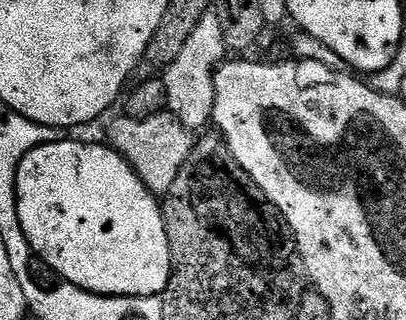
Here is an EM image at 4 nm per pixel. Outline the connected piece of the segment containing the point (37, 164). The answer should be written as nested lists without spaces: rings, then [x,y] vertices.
[[[58,140],[55,142],[45,142],[42,146],[37,146],[23,160],[17,169],[17,211],[19,212],[19,224],[29,241],[29,249],[34,255],[37,254],[58,274],[61,280],[71,285],[78,286],[83,290],[88,290],[91,294],[103,294],[122,299],[125,294],[153,294],[160,295],[164,286],[169,282],[169,271],[171,263],[169,261],[169,241],[167,232],[163,229],[165,215],[163,213],[162,203],[158,195],[152,194],[141,177],[133,171],[129,161],[122,154],[108,145],[96,146],[89,142],[64,142]]]

